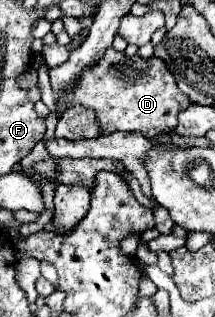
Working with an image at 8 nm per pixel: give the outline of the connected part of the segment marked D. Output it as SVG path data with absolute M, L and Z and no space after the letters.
M109 48L99 64L85 70L77 86L67 90L65 100L69 106L83 104L93 108L97 122L101 124L101 134L141 132L147 138L155 138L167 130L173 130L177 126L177 114L191 104L187 96L177 88L175 78L165 76L171 76L171 72L161 58L153 56L143 60L137 54L133 58L125 58L123 52Z

